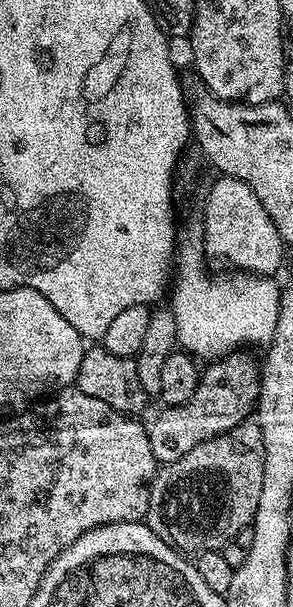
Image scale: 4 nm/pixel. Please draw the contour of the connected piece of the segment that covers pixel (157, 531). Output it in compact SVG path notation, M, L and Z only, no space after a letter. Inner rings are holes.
M249 419L243 425L234 427L230 431L226 431L222 435L218 435L214 439L210 439L206 443L202 443L198 447L194 447L194 451L190 451L186 455L182 455L182 459L167 462L157 472L156 478L152 481L152 494L150 495L150 507L148 508L148 516L146 524L154 531L154 535L162 538L171 549L179 549L185 555L195 555L205 553L211 549L217 551L223 550L225 545L229 545L231 541L236 539L242 530L251 526L254 515L258 511L258 499L262 495L262 487L264 486L264 440L262 439L262 431L259 424L255 420Z

